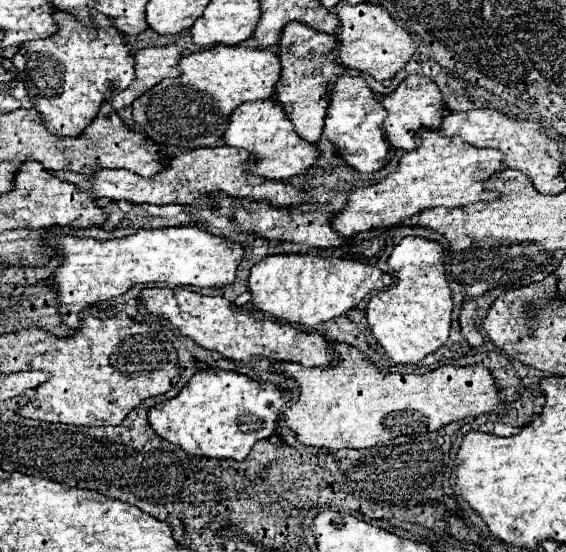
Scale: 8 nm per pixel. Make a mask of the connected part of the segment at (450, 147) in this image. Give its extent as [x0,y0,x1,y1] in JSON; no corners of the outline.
[333,130,505,238]

